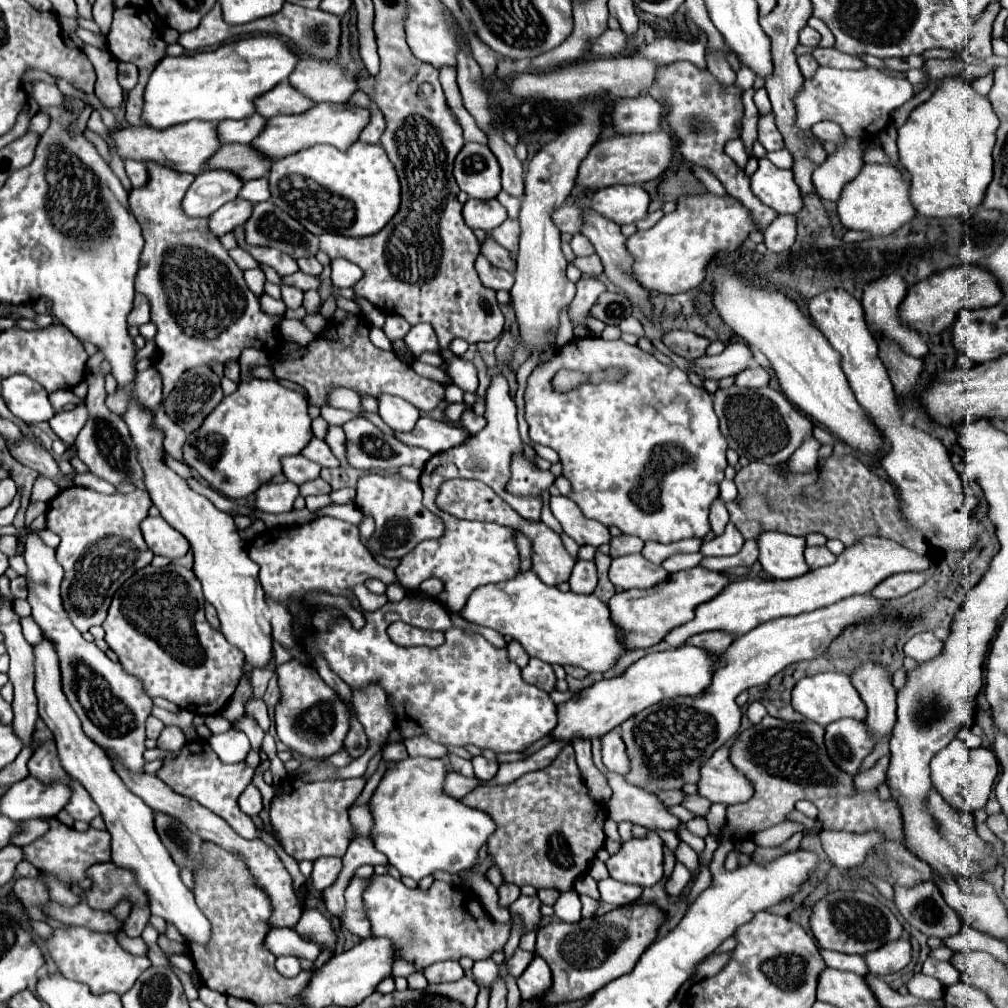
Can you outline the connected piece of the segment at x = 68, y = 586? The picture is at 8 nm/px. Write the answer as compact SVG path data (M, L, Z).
M70 487L48 503L48 529L60 535L56 559L64 567L62 601L80 633L86 633L92 625L102 625L116 589L154 559L140 533L140 523L150 507L150 495L140 489L128 495L102 495Z

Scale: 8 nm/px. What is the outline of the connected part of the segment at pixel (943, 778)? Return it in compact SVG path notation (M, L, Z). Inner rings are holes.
M952 739L952 743L948 743L930 761L930 775L932 775L934 789L942 795L942 799L950 807L972 817L974 811L984 809L984 805L990 797L992 785L998 775L998 763L996 763L996 757L990 749L986 749L986 747L968 749L962 739Z

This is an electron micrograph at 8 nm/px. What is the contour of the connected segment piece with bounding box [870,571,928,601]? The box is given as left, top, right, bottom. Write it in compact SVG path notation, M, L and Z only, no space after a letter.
M898 573L898 575L892 575L888 579L884 579L882 583L878 583L878 587L874 587L870 591L870 595L878 597L878 599L884 599L884 601L890 601L890 599L898 599L910 591L914 591L916 587L920 587L924 581L926 581L928 573Z

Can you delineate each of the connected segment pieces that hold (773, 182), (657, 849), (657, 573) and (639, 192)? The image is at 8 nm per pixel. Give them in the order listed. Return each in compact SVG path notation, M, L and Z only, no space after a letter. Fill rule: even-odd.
M758 159L758 171L750 177L752 193L778 213L798 213L802 209L802 193L792 171L778 169L768 159Z
M654 831L644 839L630 839L606 861L606 867L620 883L652 887L662 879L662 839Z
M640 553L614 557L610 565L610 581L616 589L648 589L668 577L662 565L650 563Z
M612 185L598 189L592 197L592 209L610 221L636 223L646 217L650 197L640 185Z

